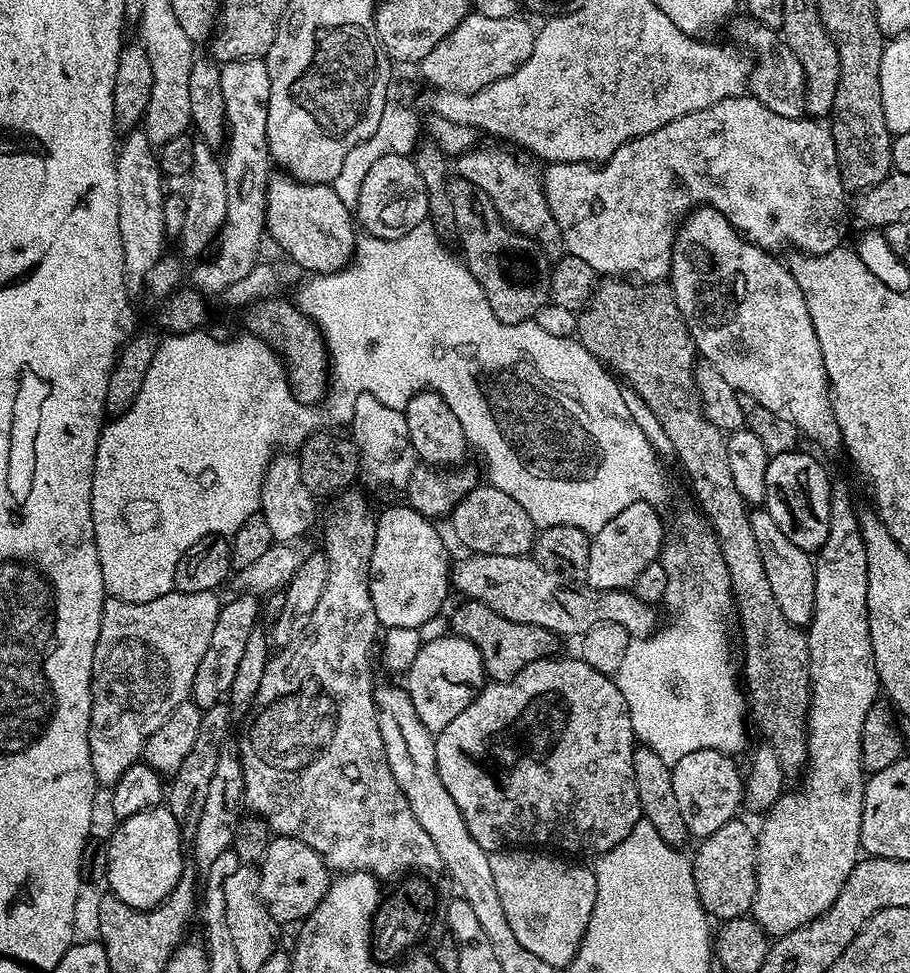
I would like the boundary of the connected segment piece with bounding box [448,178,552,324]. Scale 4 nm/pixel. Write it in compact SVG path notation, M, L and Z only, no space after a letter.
M452 178L448 181L450 202L454 202L456 236L464 247L462 259L470 274L482 286L494 310L494 318L504 324L522 324L531 321L536 311L550 300L552 269L539 244L520 232L514 232L505 224L490 194L474 182Z

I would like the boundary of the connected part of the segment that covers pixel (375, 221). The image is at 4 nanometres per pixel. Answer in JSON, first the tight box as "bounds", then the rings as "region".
{"bounds":[354,154,428,240],"region":[[[398,154],[378,158],[378,162],[370,166],[366,178],[362,178],[354,216],[359,227],[367,235],[377,236],[383,240],[402,238],[419,224],[425,223],[428,218],[426,182],[422,182],[422,174],[418,174],[415,159],[412,156]]]}

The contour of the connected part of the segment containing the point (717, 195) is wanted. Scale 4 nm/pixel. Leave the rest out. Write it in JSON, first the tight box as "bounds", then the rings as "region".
{"bounds":[542,94,846,284],"region":[[[745,94],[743,96],[731,96],[726,98],[722,102],[718,102],[714,106],[710,106],[706,110],[698,110],[697,112],[691,112],[686,114],[682,118],[678,118],[674,122],[670,122],[666,126],[662,126],[658,130],[654,130],[650,136],[639,136],[633,140],[627,140],[622,146],[618,146],[618,150],[614,150],[614,154],[608,160],[603,161],[599,166],[593,166],[590,164],[548,164],[542,172],[542,183],[544,185],[544,193],[546,194],[546,202],[550,206],[550,214],[554,214],[554,222],[558,222],[558,230],[562,230],[562,238],[564,239],[564,247],[567,255],[577,256],[582,258],[582,262],[586,262],[586,266],[590,266],[601,277],[604,278],[631,278],[636,282],[643,282],[646,284],[654,284],[657,282],[664,282],[669,279],[672,270],[672,247],[676,241],[676,230],[680,227],[685,216],[688,215],[690,209],[693,207],[694,202],[699,202],[704,206],[711,206],[717,208],[732,225],[736,227],[736,231],[741,233],[744,239],[750,241],[752,244],[756,244],[759,248],[765,248],[767,252],[773,254],[779,253],[779,248],[784,248],[787,244],[797,244],[797,249],[803,250],[807,255],[817,256],[818,254],[824,254],[830,250],[841,247],[842,240],[840,240],[840,219],[844,216],[844,196],[846,197],[846,189],[844,184],[840,181],[840,163],[838,162],[838,154],[834,150],[834,138],[832,137],[831,127],[822,125],[823,123],[817,122],[812,118],[801,118],[795,120],[794,118],[782,118],[782,114],[774,114],[774,110],[766,110],[766,106],[762,106],[762,102],[758,102],[756,97],[751,94]]]}

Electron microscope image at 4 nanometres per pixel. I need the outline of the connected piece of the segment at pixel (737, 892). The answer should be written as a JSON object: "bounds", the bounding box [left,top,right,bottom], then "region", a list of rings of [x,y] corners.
{"bounds":[691,818,756,922],"region":[[[737,818],[726,822],[722,830],[703,837],[691,857],[694,886],[698,890],[700,905],[713,921],[723,922],[739,916],[748,916],[752,911],[756,893],[756,832],[748,829]]]}

